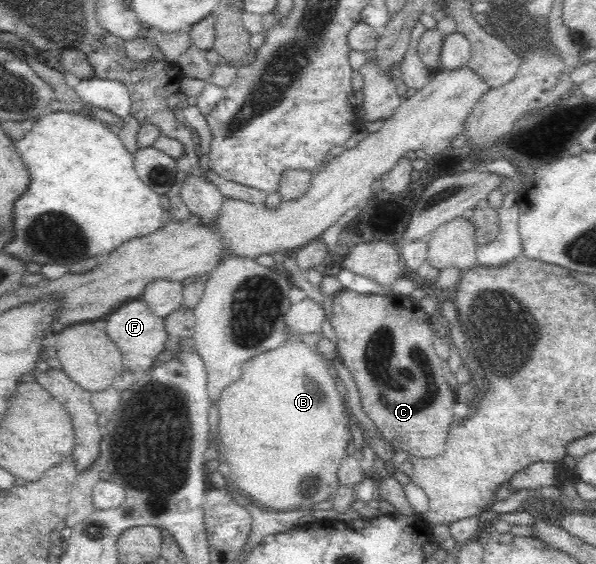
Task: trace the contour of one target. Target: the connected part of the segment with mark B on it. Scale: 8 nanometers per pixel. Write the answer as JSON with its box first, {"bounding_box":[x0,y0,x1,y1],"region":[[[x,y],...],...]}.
{"bounding_box":[217,340,355,512],"region":[[[287,340],[277,349],[271,349],[255,355],[255,357],[242,363],[242,374],[238,380],[227,385],[221,392],[220,398],[217,401],[219,411],[218,424],[218,444],[221,448],[220,459],[228,464],[230,477],[233,480],[234,487],[242,492],[245,496],[259,503],[259,507],[270,512],[289,512],[297,509],[309,510],[314,504],[320,504],[330,500],[340,487],[338,481],[338,470],[342,459],[345,459],[346,449],[351,438],[349,426],[355,422],[354,416],[350,410],[345,411],[342,397],[335,388],[335,381],[331,379],[329,374],[328,363],[323,357],[317,354],[313,348],[299,340]]]}

